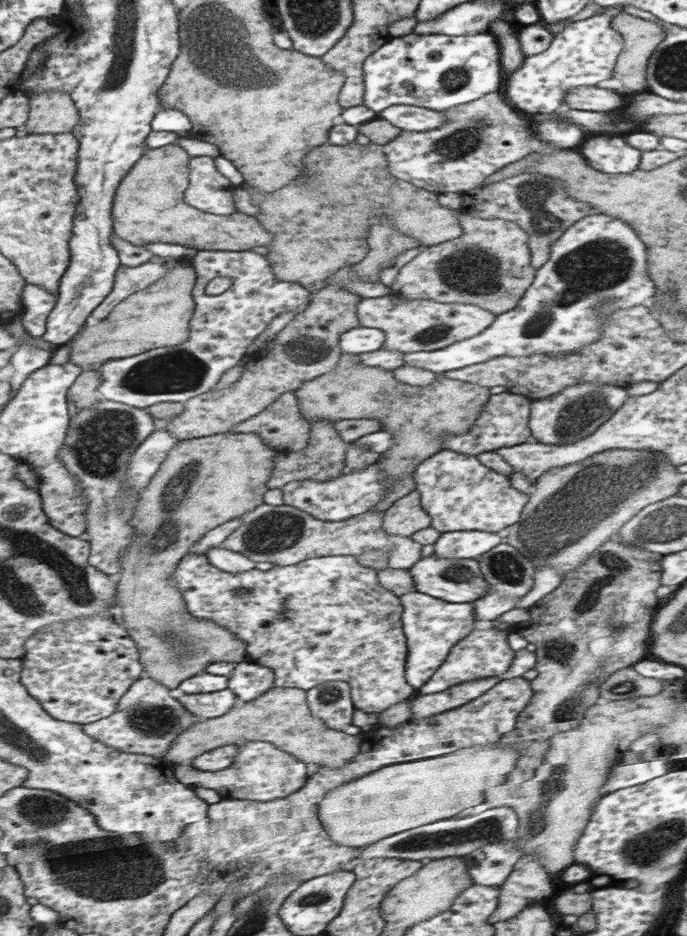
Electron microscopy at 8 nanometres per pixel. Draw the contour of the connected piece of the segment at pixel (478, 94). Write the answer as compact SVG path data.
M412 32L393 37L364 63L364 103L377 113L394 105L419 106L442 113L472 103L500 86L498 45L491 32L474 36L418 36Z

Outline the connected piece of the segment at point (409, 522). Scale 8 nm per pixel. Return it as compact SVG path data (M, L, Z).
M415 489L384 511L382 529L391 536L411 538L431 523L429 511L421 504L421 492Z

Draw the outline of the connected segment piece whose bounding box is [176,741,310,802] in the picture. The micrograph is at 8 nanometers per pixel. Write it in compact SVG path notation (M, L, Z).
M246 742L240 746L236 762L224 772L206 772L193 764L180 764L176 768L177 777L186 785L206 787L222 792L226 799L259 800L272 802L286 798L306 786L310 776L309 764L296 755L288 753L271 742Z

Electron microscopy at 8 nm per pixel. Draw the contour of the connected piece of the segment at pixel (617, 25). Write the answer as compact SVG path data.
M624 10L618 12L618 14L612 18L612 26L621 33L625 40L624 51L617 60L617 68L613 76L614 80L618 80L618 84L620 84L618 91L634 94L645 91L648 86L646 71L647 68L649 68L649 60L653 53L657 51L658 46L664 42L666 38L666 30L654 21L644 20L630 15Z

